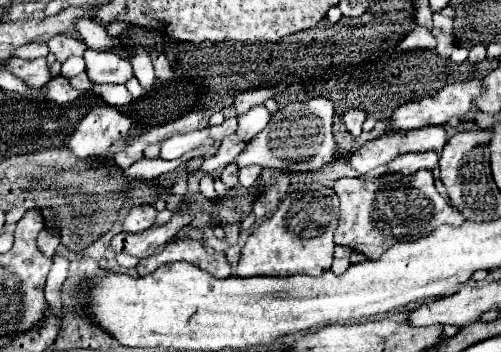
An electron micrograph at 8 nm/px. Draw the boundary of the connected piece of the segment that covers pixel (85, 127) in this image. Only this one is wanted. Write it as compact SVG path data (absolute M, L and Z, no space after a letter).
M102 105L94 107L76 127L68 149L80 157L86 159L96 153L104 153L116 139L124 137L128 129L132 127L132 119L118 111L116 107Z

